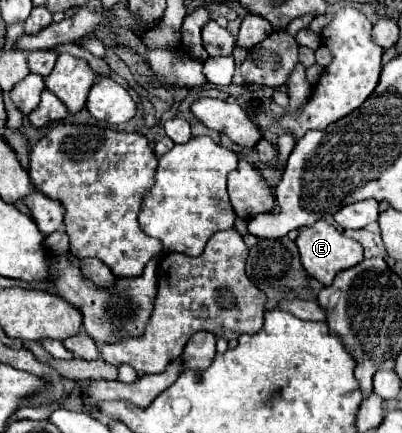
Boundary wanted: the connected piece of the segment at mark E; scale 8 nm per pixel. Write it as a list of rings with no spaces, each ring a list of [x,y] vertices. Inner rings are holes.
[[[316,221],[314,225],[310,227],[302,227],[300,229],[300,235],[296,239],[296,245],[300,249],[300,261],[306,269],[306,273],[314,279],[318,279],[320,283],[324,285],[330,285],[334,275],[352,267],[352,265],[358,265],[364,257],[362,257],[362,245],[354,239],[348,239],[344,237],[334,225],[330,225],[328,221]]]

